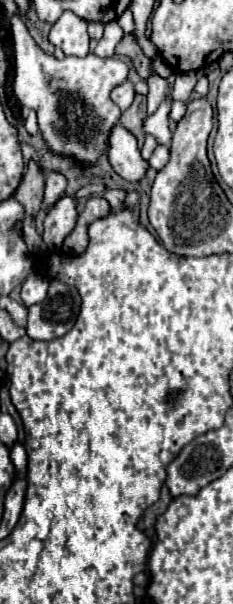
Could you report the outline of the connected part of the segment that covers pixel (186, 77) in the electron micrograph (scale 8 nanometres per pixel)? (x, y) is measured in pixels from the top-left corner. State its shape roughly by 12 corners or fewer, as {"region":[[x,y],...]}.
{"region":[[202,70],[176,74],[172,98],[186,102]]}

